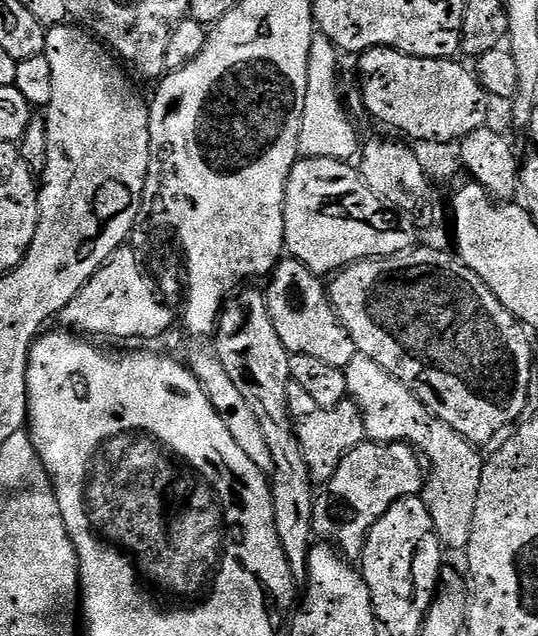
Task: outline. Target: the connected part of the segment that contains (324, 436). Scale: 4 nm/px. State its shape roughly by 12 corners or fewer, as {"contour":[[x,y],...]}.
{"contour":[[290,384],[293,426],[314,482],[367,439],[361,408],[321,409]]}

